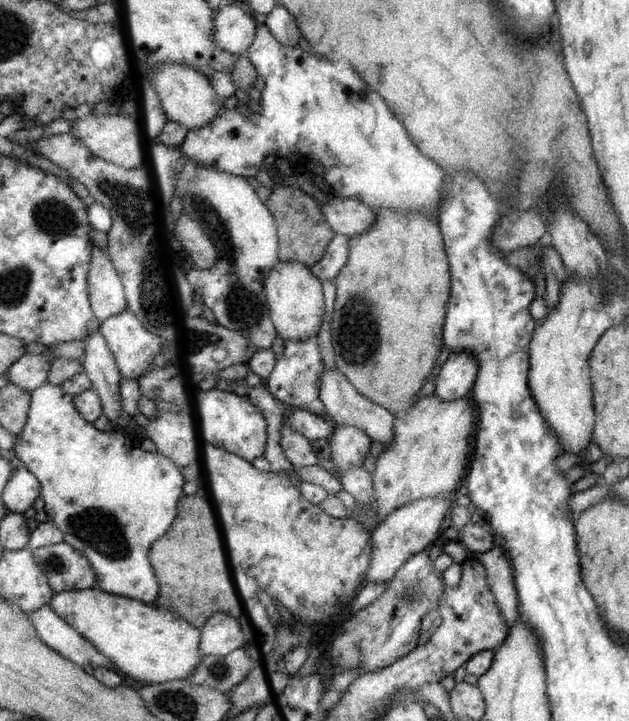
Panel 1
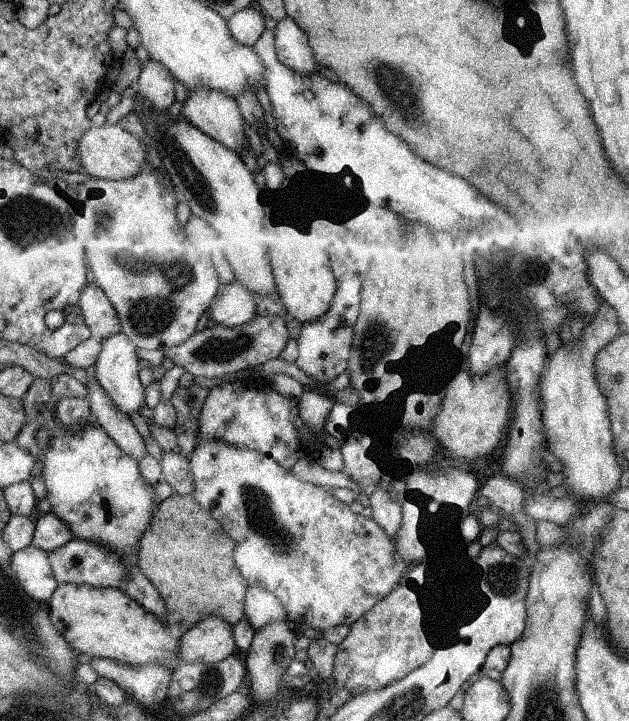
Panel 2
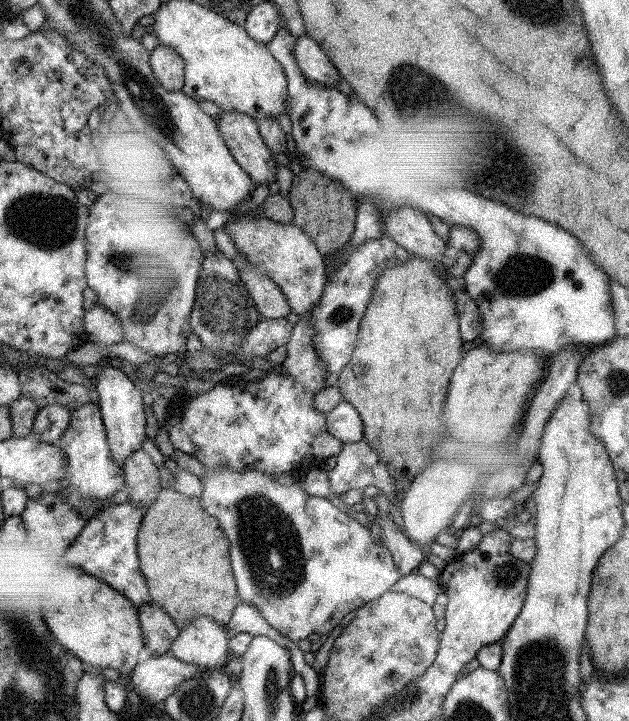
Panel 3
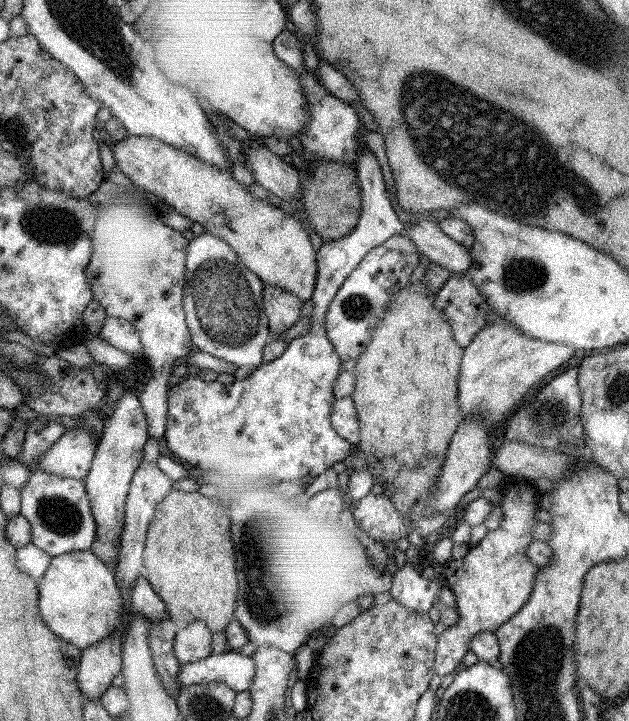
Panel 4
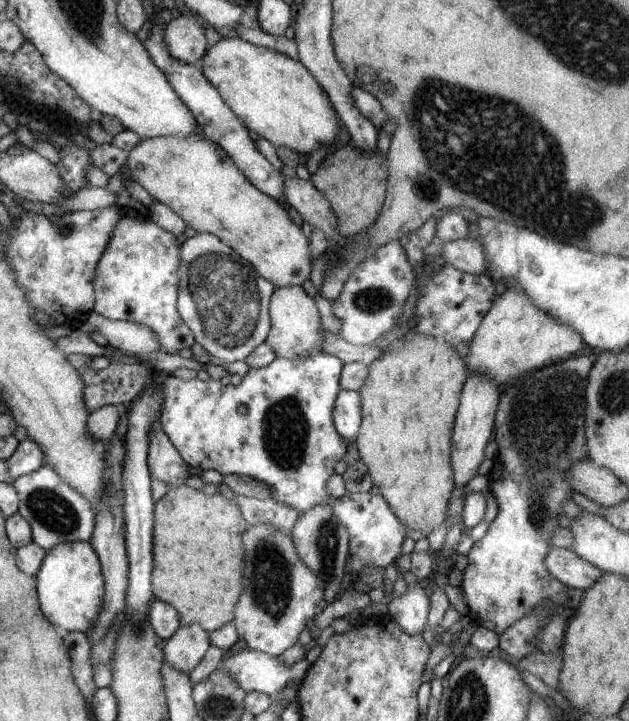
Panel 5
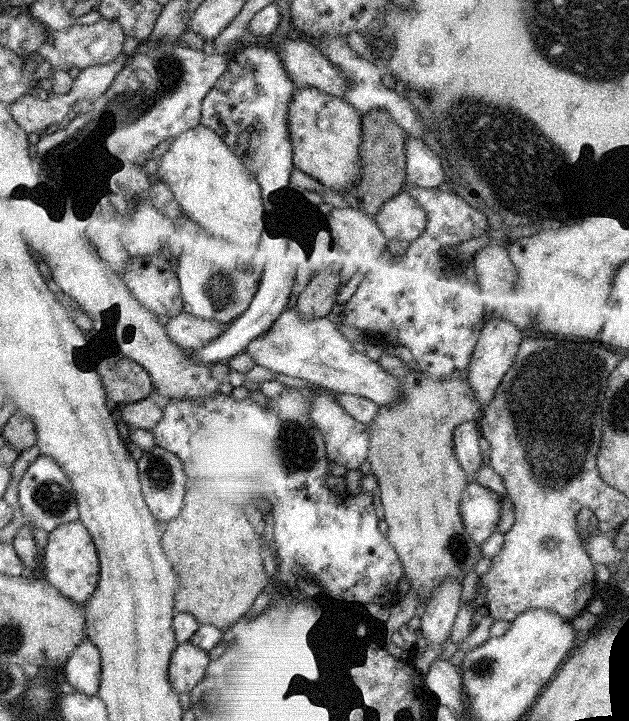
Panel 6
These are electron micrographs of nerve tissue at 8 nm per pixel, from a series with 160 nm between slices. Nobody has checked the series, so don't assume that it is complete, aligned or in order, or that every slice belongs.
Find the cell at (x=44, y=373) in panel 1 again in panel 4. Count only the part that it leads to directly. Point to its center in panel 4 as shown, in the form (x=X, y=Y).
(x=0, y=391)

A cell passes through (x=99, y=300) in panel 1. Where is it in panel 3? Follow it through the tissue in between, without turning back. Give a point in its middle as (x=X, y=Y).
(x=102, y=327)

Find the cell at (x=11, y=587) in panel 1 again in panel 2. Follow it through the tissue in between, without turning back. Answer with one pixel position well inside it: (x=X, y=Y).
(x=32, y=568)

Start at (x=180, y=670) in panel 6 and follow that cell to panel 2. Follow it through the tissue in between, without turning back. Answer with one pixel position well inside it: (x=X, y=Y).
(x=210, y=642)

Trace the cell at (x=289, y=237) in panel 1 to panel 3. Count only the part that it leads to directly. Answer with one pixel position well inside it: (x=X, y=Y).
(x=325, y=210)

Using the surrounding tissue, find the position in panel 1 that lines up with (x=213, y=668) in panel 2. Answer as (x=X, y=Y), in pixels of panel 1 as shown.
(x=217, y=666)

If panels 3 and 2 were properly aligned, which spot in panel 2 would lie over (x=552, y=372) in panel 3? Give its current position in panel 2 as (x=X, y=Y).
(x=559, y=371)

